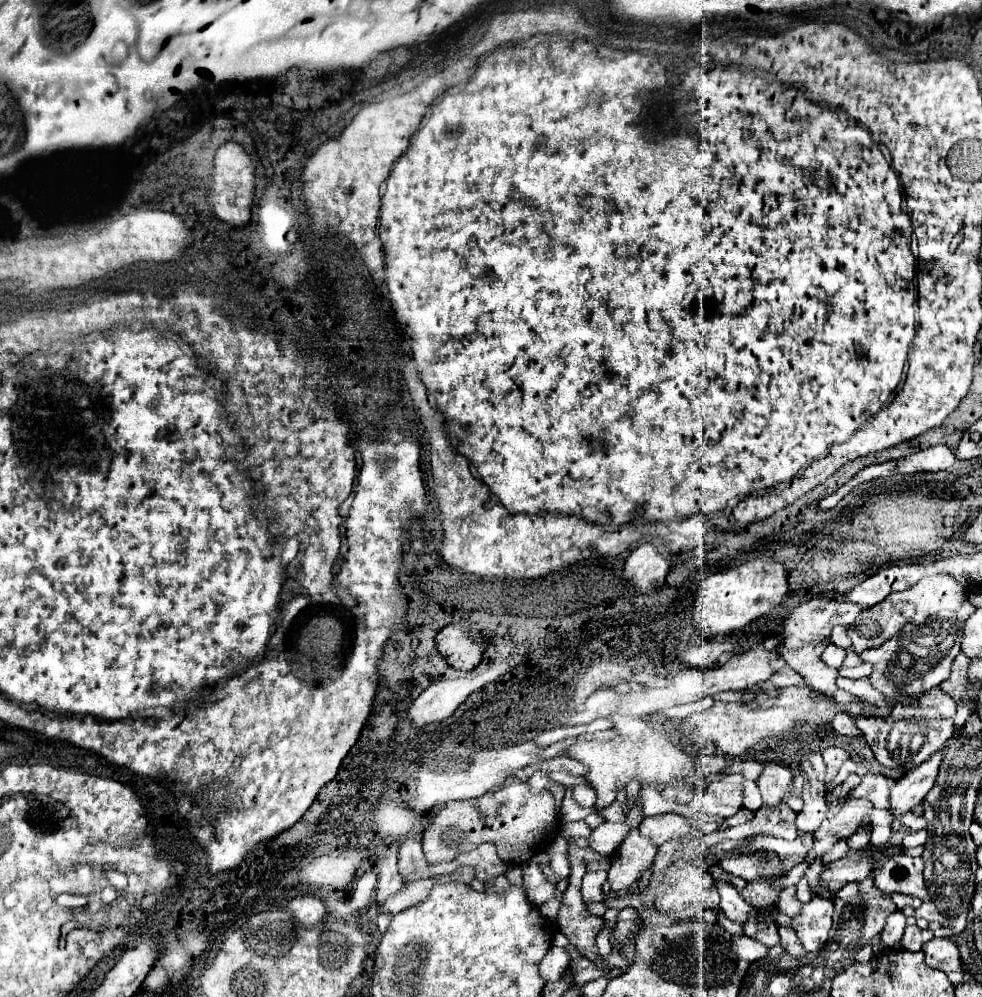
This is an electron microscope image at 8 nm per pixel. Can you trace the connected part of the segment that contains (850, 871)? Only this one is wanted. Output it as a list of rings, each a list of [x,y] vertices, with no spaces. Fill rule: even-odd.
[[[857,854],[849,858],[841,858],[837,862],[831,862],[829,868],[825,866],[817,886],[819,888],[827,887],[833,893],[843,888],[847,882],[857,880],[859,876],[867,876],[869,870],[873,870],[875,860],[861,860]]]

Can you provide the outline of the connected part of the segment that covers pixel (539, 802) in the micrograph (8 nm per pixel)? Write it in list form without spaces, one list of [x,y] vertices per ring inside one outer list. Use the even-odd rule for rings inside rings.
[[[513,780],[495,792],[483,794],[481,798],[445,804],[423,834],[423,852],[429,864],[449,862],[461,852],[469,852],[483,842],[491,842],[497,846],[497,856],[503,862],[521,864],[549,848],[555,836],[557,814],[553,794],[549,790],[533,794],[527,782]]]

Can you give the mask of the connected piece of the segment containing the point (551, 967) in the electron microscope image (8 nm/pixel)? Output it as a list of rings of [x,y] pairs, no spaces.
[[[553,946],[545,958],[541,960],[541,972],[543,972],[543,978],[547,980],[559,980],[563,976],[563,972],[569,968],[569,956],[565,952],[565,948],[557,948]]]

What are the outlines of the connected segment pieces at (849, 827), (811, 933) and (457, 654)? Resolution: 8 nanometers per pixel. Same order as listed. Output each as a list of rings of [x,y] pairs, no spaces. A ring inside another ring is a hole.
[[[848,798],[841,801],[841,810],[833,812],[829,818],[823,820],[823,824],[813,832],[813,850],[805,858],[811,861],[817,856],[823,856],[833,848],[837,840],[847,840],[855,834],[857,826],[869,824],[867,810],[871,804],[867,799]]]
[[[813,896],[811,902],[803,904],[801,912],[791,918],[791,928],[807,952],[819,950],[829,940],[829,932],[833,928],[833,912],[835,898]]]
[[[447,624],[435,638],[441,656],[457,670],[475,668],[485,650],[485,638],[481,632],[473,632],[461,624]]]

